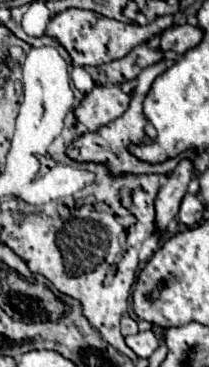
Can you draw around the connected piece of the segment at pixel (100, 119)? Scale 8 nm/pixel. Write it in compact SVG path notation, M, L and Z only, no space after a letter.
M96 85L74 109L74 115L88 131L98 131L120 117L128 109L128 103L130 95L122 93L118 85Z

